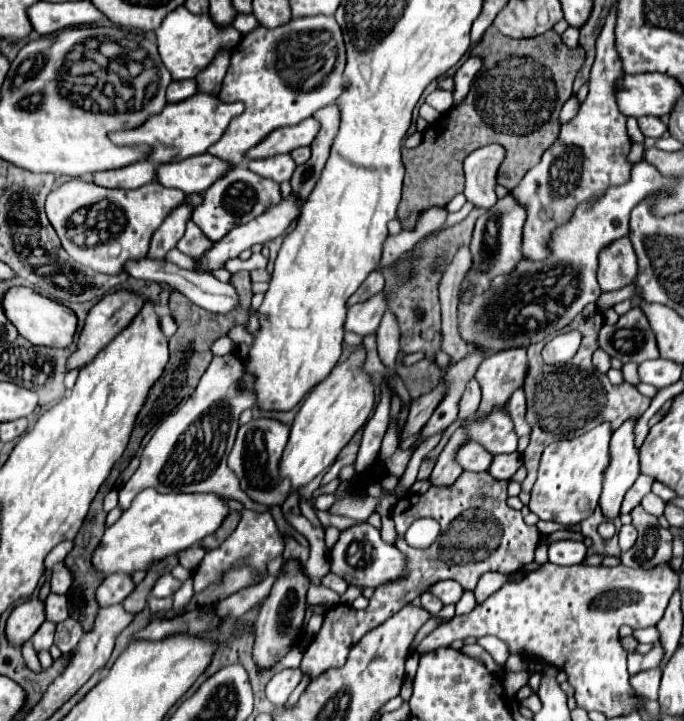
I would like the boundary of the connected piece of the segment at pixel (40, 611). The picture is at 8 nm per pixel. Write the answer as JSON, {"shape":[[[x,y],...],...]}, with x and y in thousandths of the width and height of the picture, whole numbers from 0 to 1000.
{"shape":[[[45,828],[42,834],[25,839],[16,847],[7,864],[7,883],[16,895],[34,897],[34,892],[39,892],[48,883],[48,878],[57,872],[63,861],[66,861],[63,834],[54,828]]]}

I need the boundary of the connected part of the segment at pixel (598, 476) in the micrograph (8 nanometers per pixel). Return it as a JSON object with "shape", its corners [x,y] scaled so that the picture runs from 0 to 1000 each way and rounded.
{"shape":[[[879,587],[870,595],[841,606],[806,614],[791,634],[788,659],[776,678],[773,706],[788,720],[814,723],[820,728],[841,728],[864,717],[879,687],[879,667],[885,648],[890,648],[890,612],[896,595],[890,587]]]}

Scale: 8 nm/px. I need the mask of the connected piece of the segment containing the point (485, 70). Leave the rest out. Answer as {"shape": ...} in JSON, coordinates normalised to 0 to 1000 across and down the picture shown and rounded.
{"shape":[[[715,37],[706,49],[706,54],[689,68],[689,76],[706,79],[706,93],[694,107],[694,129],[692,121],[683,132],[683,137],[671,146],[654,154],[642,168],[636,168],[621,184],[618,196],[607,207],[589,207],[589,229],[592,229],[592,254],[589,254],[589,276],[583,282],[580,301],[592,309],[592,318],[604,318],[610,309],[610,301],[633,287],[633,284],[654,284],[668,268],[677,268],[680,259],[680,243],[677,243],[677,221],[694,209],[697,204],[730,198],[741,207],[738,223],[730,234],[727,251],[730,257],[750,262],[765,248],[765,243],[785,229],[785,223],[794,218],[797,207],[808,201],[817,190],[817,154],[823,140],[832,137],[838,129],[838,112],[855,87],[855,68],[832,68],[823,62],[820,49],[808,40],[803,46],[794,46],[788,51],[776,54],[744,54],[735,46],[730,46],[724,37]]]}

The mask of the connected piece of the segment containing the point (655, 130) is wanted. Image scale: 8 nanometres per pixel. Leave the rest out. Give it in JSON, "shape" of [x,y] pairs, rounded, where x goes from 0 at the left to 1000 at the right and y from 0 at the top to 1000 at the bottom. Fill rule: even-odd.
{"shape":[[[952,160],[934,162],[934,179],[940,182],[943,190],[958,190],[958,193],[963,193],[975,182],[969,168],[963,162],[952,162]]]}

